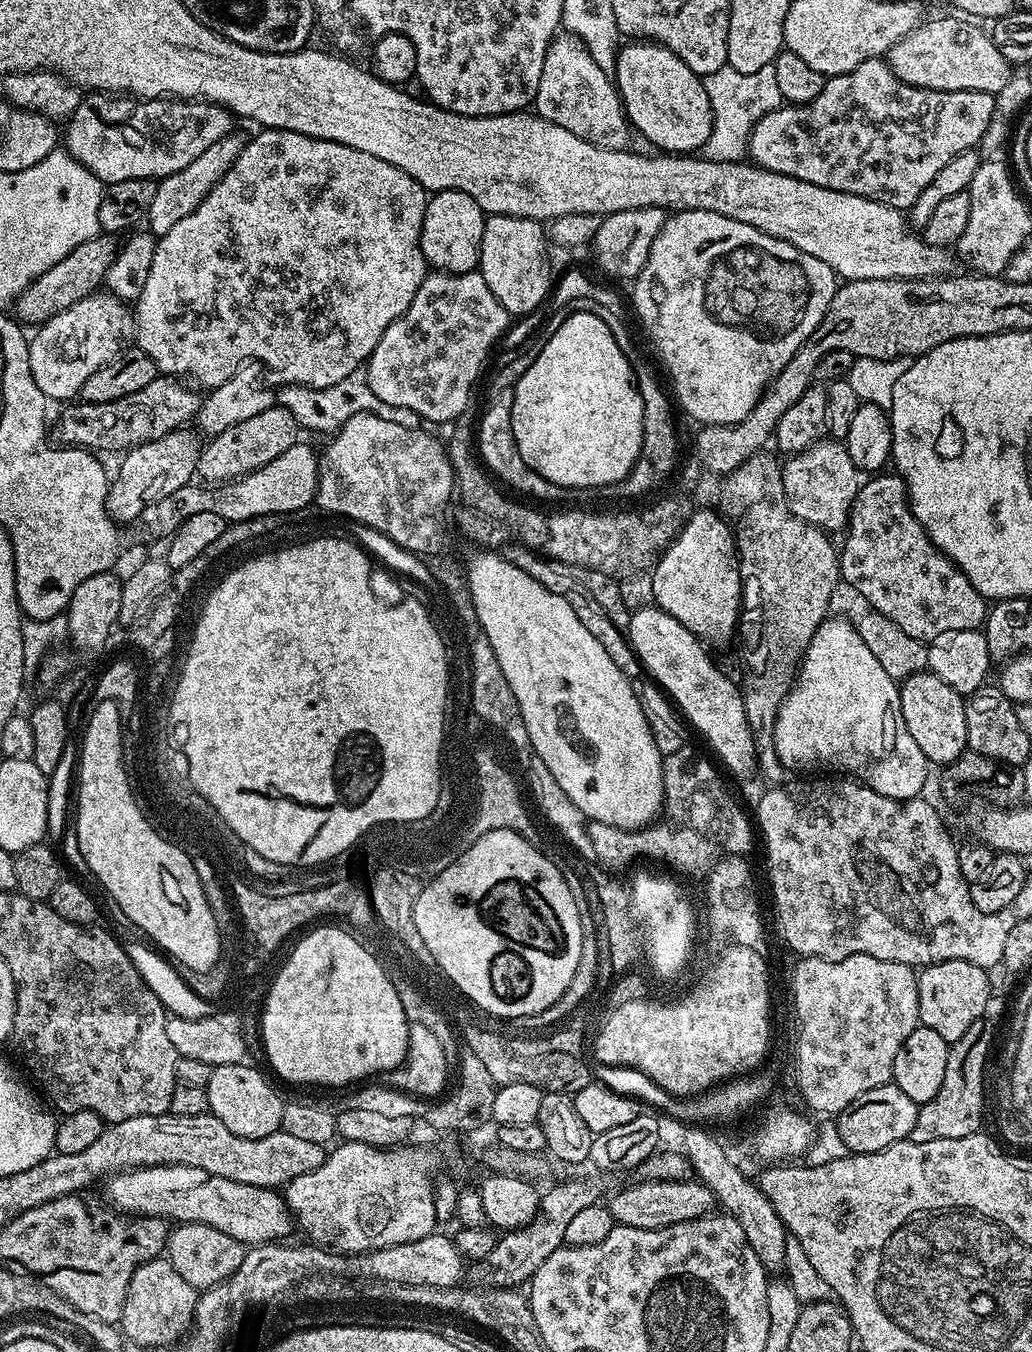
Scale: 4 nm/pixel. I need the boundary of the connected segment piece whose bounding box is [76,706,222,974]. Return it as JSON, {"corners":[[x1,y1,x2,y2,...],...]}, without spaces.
{"corners":[[106,706,103,709,96,708,96,717,94,723,91,726,83,725,82,732,84,733,84,741,80,744,80,781,76,784,76,848,80,851,80,856,84,859,84,864,90,871,96,875,96,880,105,888,106,891,112,895,114,903,120,907,120,912,133,924,136,928,141,928,146,935,147,939,151,941,153,945,161,953,167,954,181,969,186,970,192,974,205,974,215,969,217,962,220,961,220,939,222,937,218,926,215,924,214,914,211,913,210,905,206,900,206,894,203,893,202,884,199,881,198,873,194,870,194,863,190,858,179,849,178,846,172,845,162,838,158,831,154,830,154,826,150,824,148,819,143,816,143,810,138,800,132,797,134,794,133,786,125,786,123,776,125,771,120,769,120,735,118,727,118,718,114,714,114,709,111,706]]}

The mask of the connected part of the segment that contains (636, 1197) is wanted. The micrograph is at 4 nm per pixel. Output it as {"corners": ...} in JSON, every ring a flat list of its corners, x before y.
{"corners":[[696,1178,687,1180,645,1180,617,1189,606,1206,616,1224,634,1229,662,1229,678,1222,697,1220,709,1215,717,1207,716,1196]]}

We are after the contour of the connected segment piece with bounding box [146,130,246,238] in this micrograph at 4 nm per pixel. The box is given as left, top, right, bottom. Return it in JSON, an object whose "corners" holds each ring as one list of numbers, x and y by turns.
{"corners":[[233,130,229,136,218,138,218,142,214,142,214,146,210,146,202,154,198,154,198,158,194,158,194,162,190,162,190,166,182,166,182,170,163,177,154,190,154,202,150,202,148,207,147,231,159,238,166,234,166,230,171,230,177,222,182,222,182,218,186,218,186,214,193,212,202,202,202,198,206,198,208,191,224,177,226,170,238,158,245,143,246,136,243,136,240,130]]}

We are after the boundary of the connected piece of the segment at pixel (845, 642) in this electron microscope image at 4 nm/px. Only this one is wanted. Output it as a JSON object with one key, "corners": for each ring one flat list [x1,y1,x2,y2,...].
{"corners":[[825,618,818,626,810,646,804,652,804,659,798,669,798,682,793,683,791,694,782,702,782,706,776,715,772,745,777,751,778,758,788,770,792,770,792,768,837,768,840,771,837,773,847,774,849,777,855,778,859,783,886,798,894,798,895,800,917,799,923,793,920,791,923,790,924,783,928,780,930,761,924,757,922,750,918,750,918,742,914,742,910,730,906,730,906,722,902,718,900,689,897,681,892,680,890,674,886,674,886,670,882,670,878,658,874,658,874,654,870,654,866,642,862,642,862,634,856,632,853,621,832,619]]}

